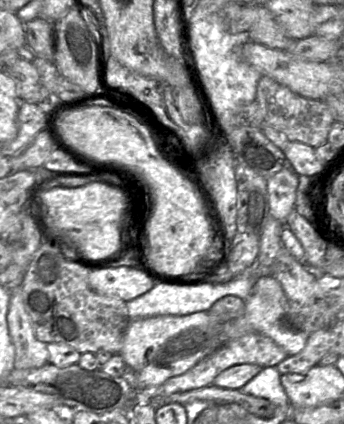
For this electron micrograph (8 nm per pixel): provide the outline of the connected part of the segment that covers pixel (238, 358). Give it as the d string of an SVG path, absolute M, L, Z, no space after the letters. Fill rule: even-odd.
M250 331L247 334L230 339L214 352L206 356L190 370L184 374L168 379L160 387L161 392L166 396L177 392L186 392L200 389L211 385L214 379L226 369L239 364L255 364L262 368L276 367L280 362L285 360L288 354L285 350L277 345L271 338L257 332Z

